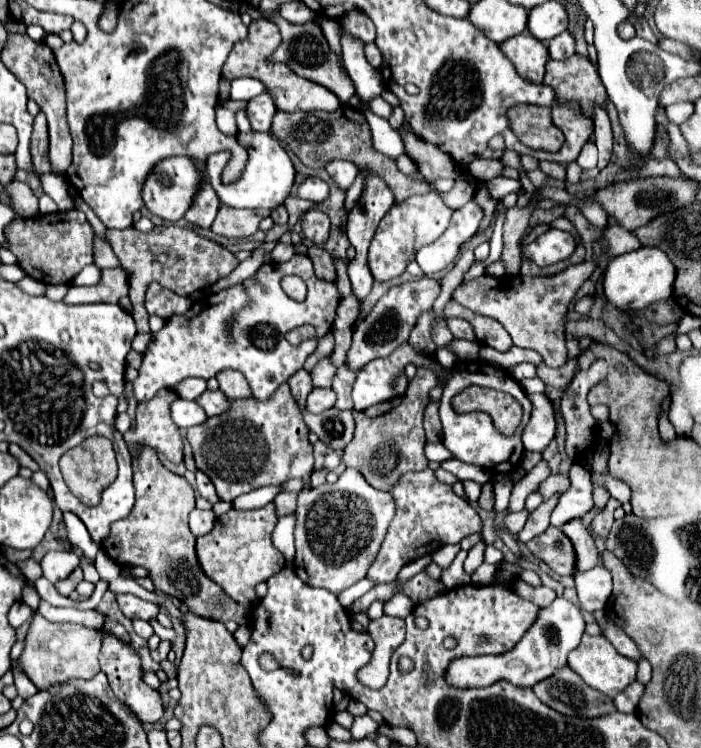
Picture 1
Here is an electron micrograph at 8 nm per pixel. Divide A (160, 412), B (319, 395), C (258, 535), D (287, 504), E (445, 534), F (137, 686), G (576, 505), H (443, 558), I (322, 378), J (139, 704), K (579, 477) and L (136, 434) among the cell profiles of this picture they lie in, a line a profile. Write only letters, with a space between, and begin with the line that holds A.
A L
B
C
D
E
F J
G K
H
I

